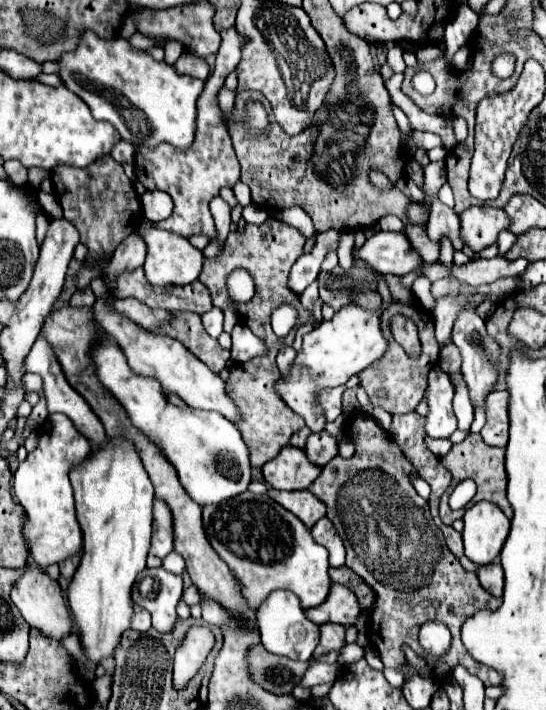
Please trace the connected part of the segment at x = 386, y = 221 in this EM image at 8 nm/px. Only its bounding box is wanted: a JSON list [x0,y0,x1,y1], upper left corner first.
[380,215,404,231]

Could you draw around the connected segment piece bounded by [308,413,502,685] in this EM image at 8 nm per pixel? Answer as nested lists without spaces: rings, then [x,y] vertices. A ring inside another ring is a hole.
[[[360,413],[360,415],[352,417],[350,427],[348,427],[348,435],[356,443],[354,455],[350,459],[344,459],[344,457],[336,455],[322,469],[322,475],[316,479],[316,483],[312,483],[312,487],[308,487],[308,489],[328,505],[328,515],[326,517],[332,519],[332,523],[336,525],[342,541],[344,541],[344,547],[346,547],[346,567],[350,567],[354,573],[358,573],[376,593],[376,603],[374,603],[374,611],[372,611],[372,629],[374,629],[376,635],[370,635],[372,647],[378,651],[382,663],[386,667],[392,667],[392,669],[404,669],[406,667],[406,657],[402,653],[404,643],[410,645],[416,651],[416,655],[426,659],[426,663],[428,663],[426,667],[416,669],[416,671],[404,671],[404,679],[408,679],[412,675],[422,675],[422,677],[434,679],[434,681],[442,681],[442,679],[452,675],[452,667],[462,665],[472,675],[476,675],[484,685],[500,685],[500,675],[496,671],[476,663],[468,655],[468,651],[464,651],[464,647],[460,643],[460,625],[464,623],[466,615],[470,615],[478,609],[498,609],[502,599],[492,597],[488,591],[484,591],[476,573],[466,571],[460,565],[458,557],[446,547],[442,531],[432,521],[428,501],[422,499],[412,485],[412,479],[418,477],[418,471],[402,455],[402,451],[394,443],[394,439],[366,413]],[[388,483],[392,487],[392,503],[384,505],[382,493],[388,493]],[[430,619],[444,621],[448,625],[450,633],[452,633],[450,649],[442,657],[436,657],[436,659],[432,655],[424,657],[426,651],[418,643],[418,629],[420,629],[422,623],[426,623]]]

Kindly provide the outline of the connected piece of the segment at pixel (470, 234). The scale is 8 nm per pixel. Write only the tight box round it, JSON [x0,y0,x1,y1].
[460,205,510,251]

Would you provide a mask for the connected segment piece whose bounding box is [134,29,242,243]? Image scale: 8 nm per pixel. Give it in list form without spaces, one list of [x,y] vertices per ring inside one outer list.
[[[236,29],[222,31],[222,45],[216,55],[216,67],[212,75],[206,79],[206,87],[202,95],[198,97],[198,117],[196,117],[196,135],[192,145],[182,151],[172,147],[170,143],[160,143],[154,149],[138,147],[134,155],[134,173],[138,181],[144,187],[166,191],[174,199],[174,211],[168,219],[156,223],[156,227],[174,231],[178,235],[190,237],[190,235],[206,235],[208,243],[218,241],[218,233],[214,227],[214,219],[210,215],[208,203],[212,197],[218,195],[222,187],[234,187],[234,183],[240,179],[240,163],[234,155],[232,141],[228,135],[228,127],[222,119],[222,111],[218,107],[218,91],[224,85],[224,79],[228,73],[232,73],[240,61],[242,51],[242,37]]]

